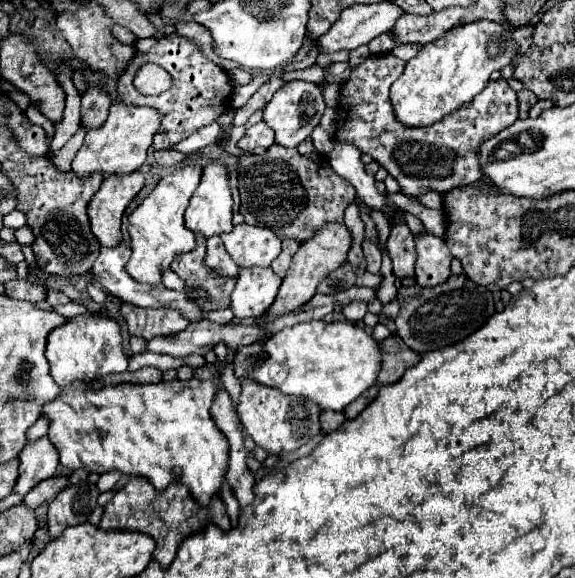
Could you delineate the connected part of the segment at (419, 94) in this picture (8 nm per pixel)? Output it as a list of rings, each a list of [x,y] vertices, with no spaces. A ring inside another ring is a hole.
[[[478,20],[466,26],[456,26],[448,36],[426,44],[418,56],[414,56],[404,74],[392,84],[390,100],[396,118],[410,128],[426,128],[440,122],[444,116],[462,108],[478,92],[482,92],[494,70],[502,70],[510,64],[518,44],[512,40],[506,26],[490,20]]]

